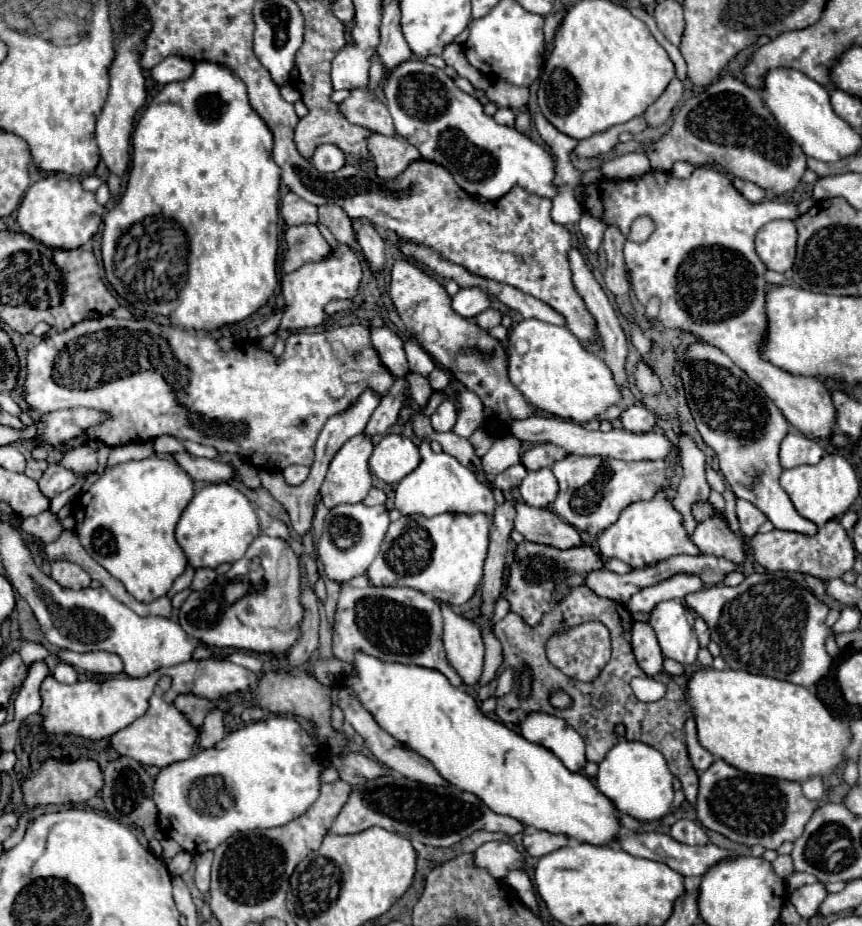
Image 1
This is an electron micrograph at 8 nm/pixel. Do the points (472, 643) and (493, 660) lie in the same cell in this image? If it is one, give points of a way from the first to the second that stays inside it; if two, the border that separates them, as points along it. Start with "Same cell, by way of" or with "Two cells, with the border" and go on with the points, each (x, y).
Two cells, with the border (478, 686), (483, 671), (483, 660), (485, 657), (485, 645), (481, 634), (481, 628)

